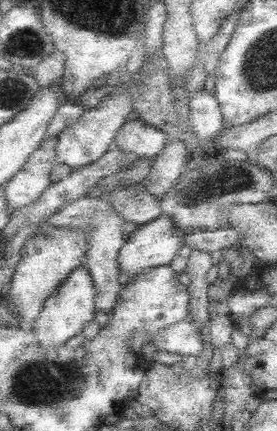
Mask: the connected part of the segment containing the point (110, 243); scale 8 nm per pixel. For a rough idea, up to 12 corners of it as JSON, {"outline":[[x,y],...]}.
{"outline":[[83,196],[47,224],[85,228],[95,322],[119,302],[123,218],[105,198]]}

